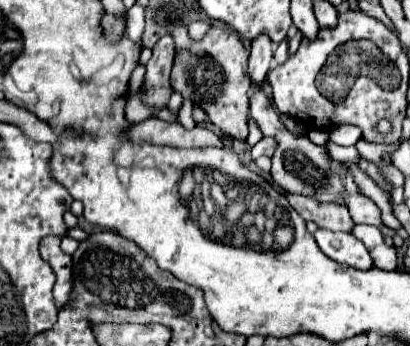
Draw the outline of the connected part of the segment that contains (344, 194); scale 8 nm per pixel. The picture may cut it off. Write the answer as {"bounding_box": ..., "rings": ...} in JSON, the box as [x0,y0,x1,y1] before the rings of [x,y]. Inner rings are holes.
{"bounding_box":[250,88,386,234],"rings":[[[252,88],[250,94],[252,94],[252,98],[250,98],[250,116],[256,120],[262,134],[272,136],[278,144],[278,148],[272,156],[272,170],[270,170],[272,180],[280,188],[284,188],[286,192],[314,196],[316,200],[322,200],[322,202],[346,202],[356,224],[374,224],[386,234],[386,228],[380,222],[380,208],[360,192],[360,188],[356,186],[356,182],[352,180],[348,170],[340,162],[334,162],[326,154],[324,146],[316,146],[314,142],[310,142],[308,136],[290,134],[290,130],[286,130],[284,124],[280,122],[280,116],[278,116],[276,108],[272,106],[272,102],[268,100],[268,96],[264,94],[262,88]]]}

